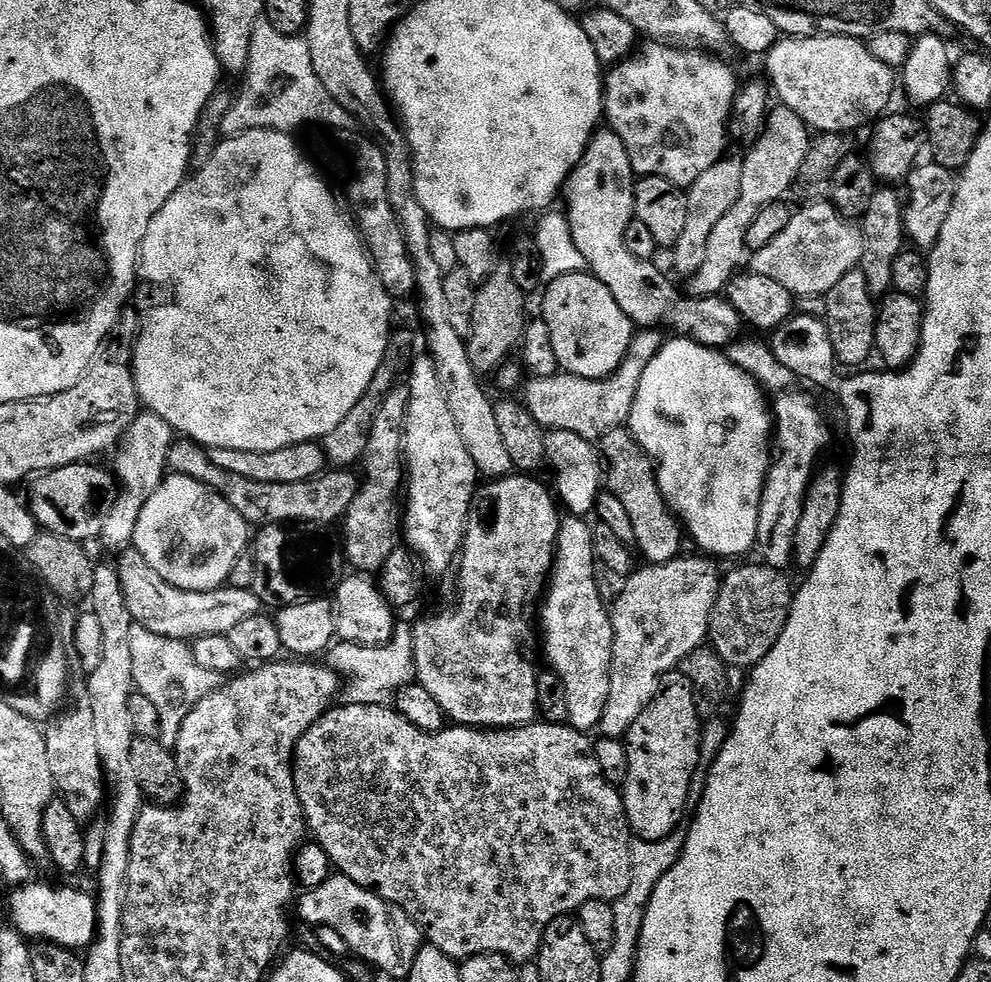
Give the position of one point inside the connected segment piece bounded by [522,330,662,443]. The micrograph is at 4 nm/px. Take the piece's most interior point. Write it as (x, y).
(590, 408)

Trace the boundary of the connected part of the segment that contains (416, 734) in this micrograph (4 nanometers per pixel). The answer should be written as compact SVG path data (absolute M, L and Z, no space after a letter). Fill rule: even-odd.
M380 702L345 703L342 708L333 706L320 716L296 743L296 755L292 757L294 786L304 811L307 831L311 839L326 850L333 869L402 909L420 927L431 947L442 950L442 954L457 962L471 956L507 956L513 962L532 962L550 922L560 916L579 913L580 907L591 900L615 902L626 894L632 877L634 833L628 827L623 795L617 785L606 782L602 766L598 766L593 741L588 741L585 733L567 723L547 722L499 730L448 726L443 732L423 732L418 726L406 722L395 707L383 708L382 705Z

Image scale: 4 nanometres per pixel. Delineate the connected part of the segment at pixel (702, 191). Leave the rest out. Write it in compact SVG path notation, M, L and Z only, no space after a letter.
M722 159L714 166L710 166L710 170L706 170L706 174L702 174L698 182L694 182L691 188L687 189L686 226L678 238L676 247L670 252L672 264L681 278L693 276L698 266L706 262L706 246L710 242L710 230L714 230L714 226L718 226L720 219L726 218L730 206L738 202L738 194L742 190L743 170L744 165L739 159Z

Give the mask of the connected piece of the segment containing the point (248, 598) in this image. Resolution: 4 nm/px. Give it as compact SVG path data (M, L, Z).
M135 546L119 553L118 571L133 621L166 638L191 642L199 636L227 636L234 626L238 626L238 622L259 616L262 612L260 599L248 586L225 586L212 592L187 592L175 588L166 582L166 578L162 578L162 574L158 574L158 570L154 570L154 566L150 566L150 562L146 562L146 558L142 558Z

